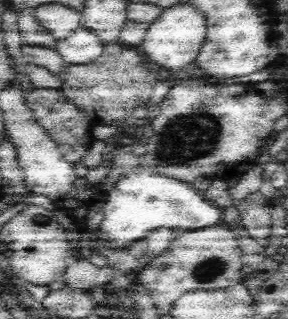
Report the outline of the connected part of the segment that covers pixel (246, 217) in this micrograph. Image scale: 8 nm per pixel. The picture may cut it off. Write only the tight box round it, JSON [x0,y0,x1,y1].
[239,203,272,239]

